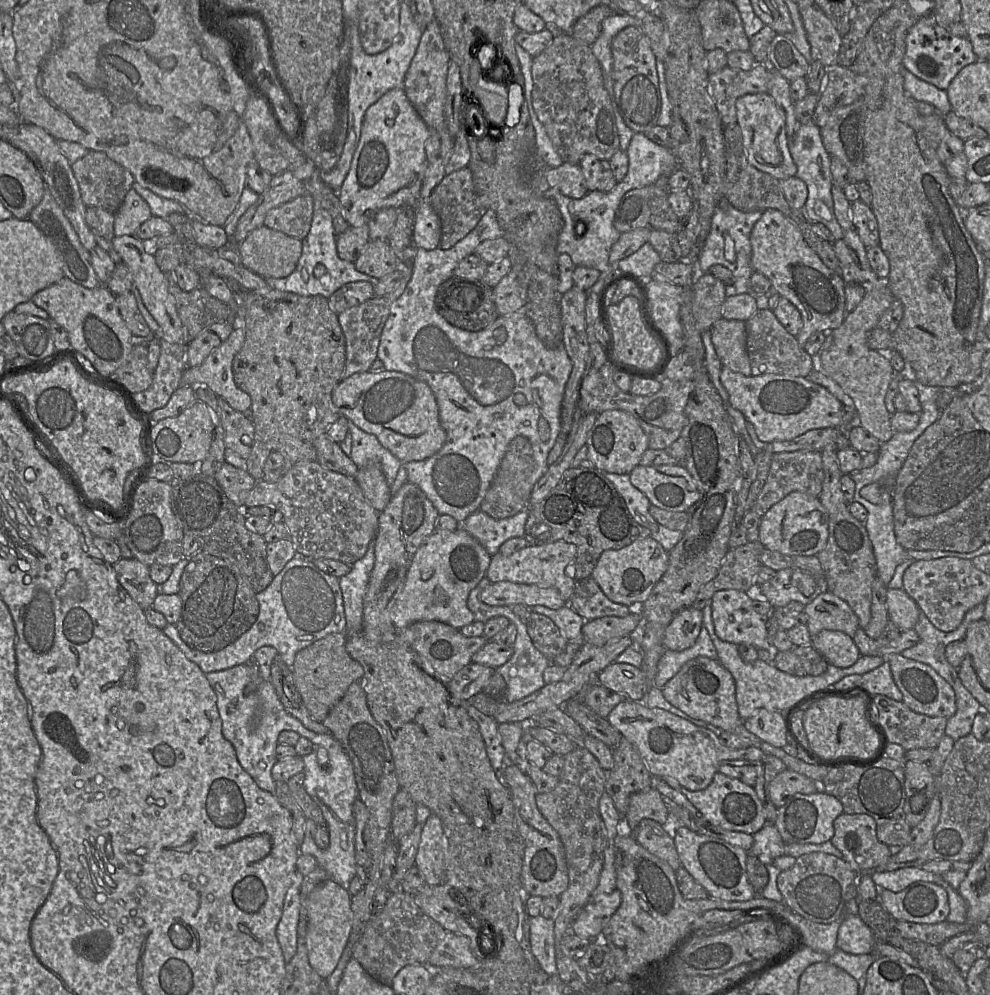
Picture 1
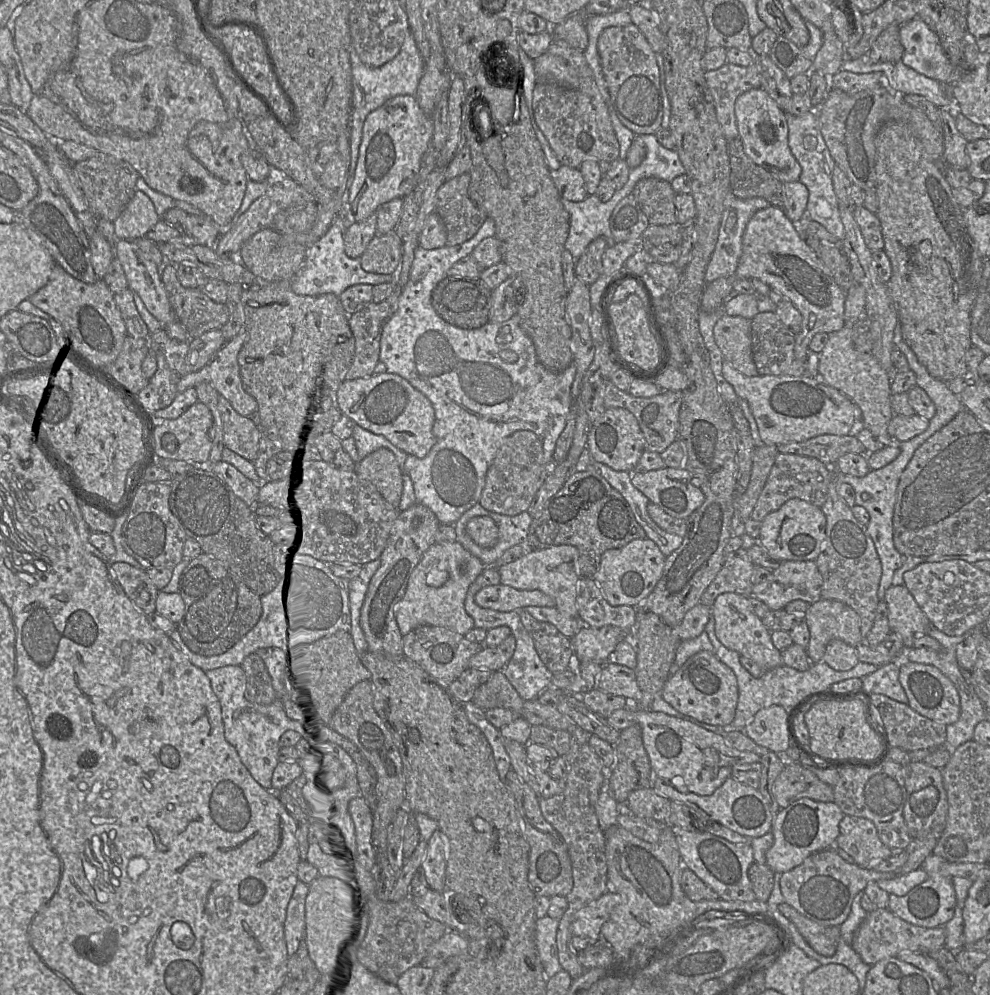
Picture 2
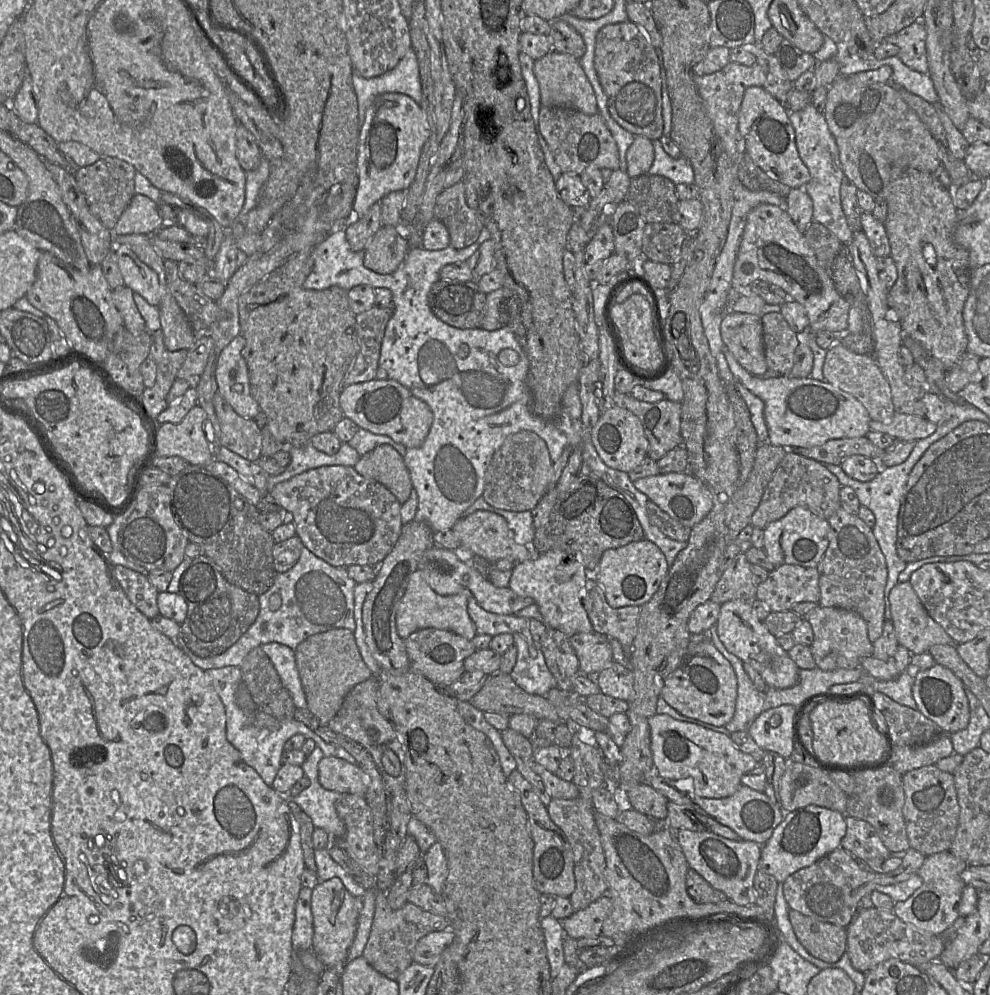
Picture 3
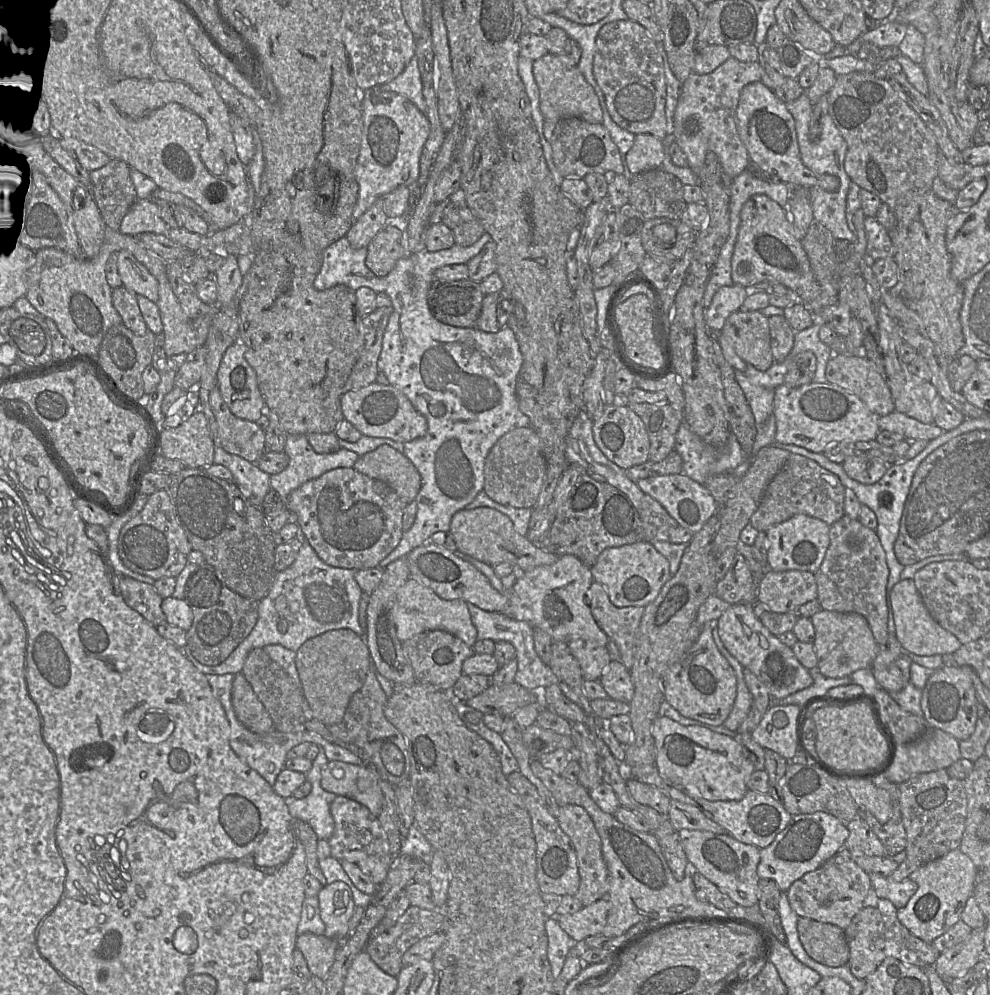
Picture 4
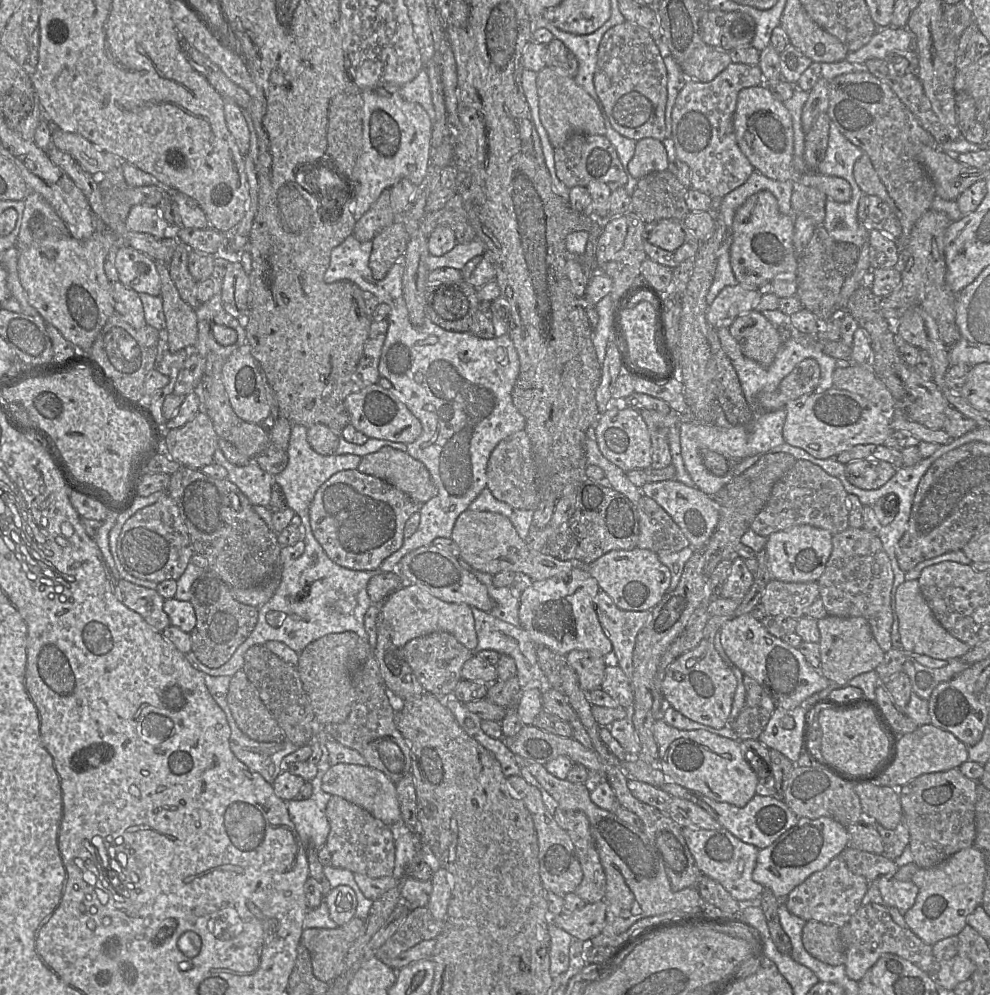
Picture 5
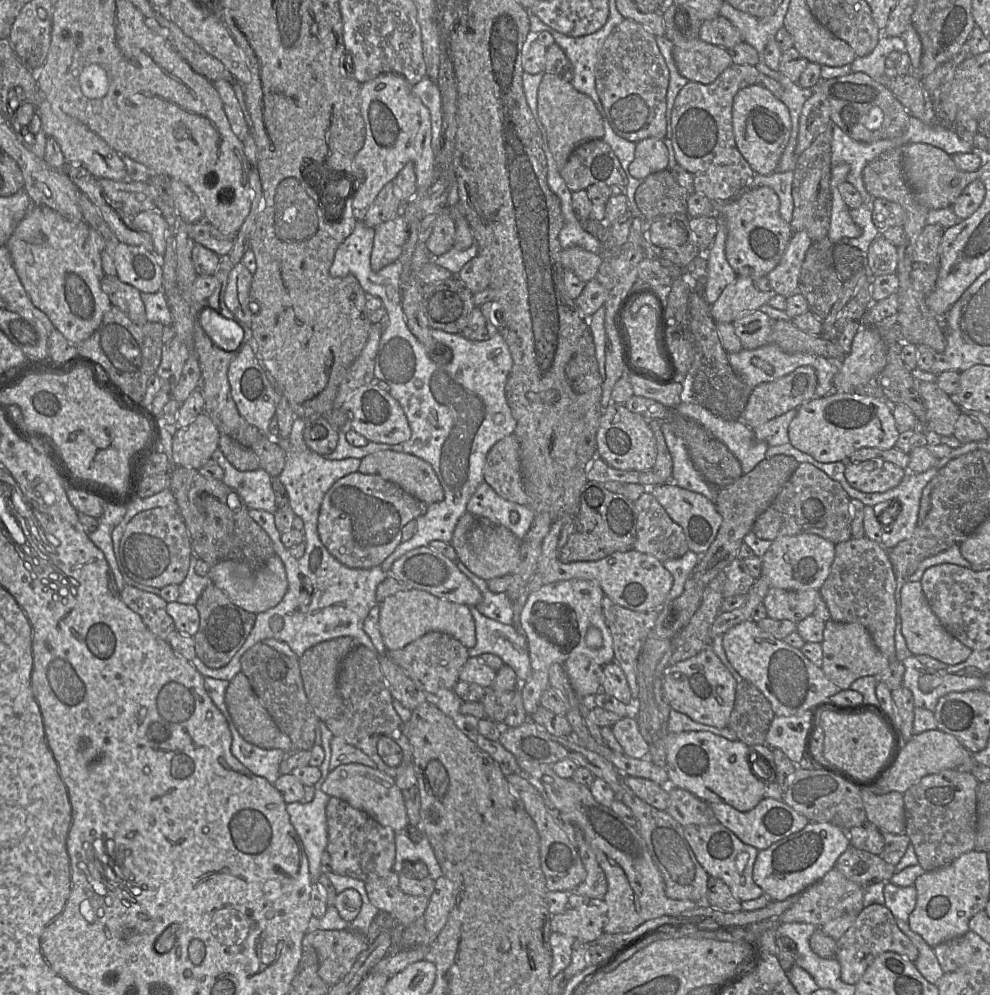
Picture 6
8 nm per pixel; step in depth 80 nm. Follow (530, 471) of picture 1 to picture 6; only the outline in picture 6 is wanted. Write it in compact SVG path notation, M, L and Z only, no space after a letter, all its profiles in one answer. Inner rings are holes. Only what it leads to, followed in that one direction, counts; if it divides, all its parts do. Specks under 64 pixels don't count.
M514 434L498 441L487 454L484 481L501 498L529 505L521 471L520 444Z

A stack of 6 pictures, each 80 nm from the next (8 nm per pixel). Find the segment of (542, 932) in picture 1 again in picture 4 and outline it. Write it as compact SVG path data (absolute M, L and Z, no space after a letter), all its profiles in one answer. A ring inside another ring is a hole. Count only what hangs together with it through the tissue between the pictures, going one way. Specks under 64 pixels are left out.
M552 916L546 918L545 930L548 938L547 957L551 966L552 976L557 978L574 943Z

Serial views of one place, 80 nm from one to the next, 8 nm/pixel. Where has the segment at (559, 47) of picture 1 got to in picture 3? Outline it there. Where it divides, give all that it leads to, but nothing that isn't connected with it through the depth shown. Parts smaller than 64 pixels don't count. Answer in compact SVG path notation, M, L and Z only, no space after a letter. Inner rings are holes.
M541 105L539 127L562 173L581 175L587 168L620 169L617 144L599 113L586 115L568 108Z

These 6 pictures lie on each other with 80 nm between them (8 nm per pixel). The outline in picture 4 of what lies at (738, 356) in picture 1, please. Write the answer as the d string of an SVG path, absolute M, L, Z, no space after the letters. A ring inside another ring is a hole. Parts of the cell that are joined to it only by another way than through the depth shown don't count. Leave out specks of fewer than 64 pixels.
M760 311L732 313L721 333L730 339L737 355L757 370L766 371L774 363L768 318Z

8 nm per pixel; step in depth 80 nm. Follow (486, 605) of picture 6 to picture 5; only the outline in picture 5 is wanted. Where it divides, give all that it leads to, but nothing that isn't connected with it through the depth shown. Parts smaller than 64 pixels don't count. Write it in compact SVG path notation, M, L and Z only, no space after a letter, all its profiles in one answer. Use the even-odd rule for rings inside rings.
M462 557L458 562L465 570L473 574L479 582L486 586L489 595L495 601L495 607L488 613L507 623L520 626L519 596L516 595L509 587L494 586L492 575L472 568Z

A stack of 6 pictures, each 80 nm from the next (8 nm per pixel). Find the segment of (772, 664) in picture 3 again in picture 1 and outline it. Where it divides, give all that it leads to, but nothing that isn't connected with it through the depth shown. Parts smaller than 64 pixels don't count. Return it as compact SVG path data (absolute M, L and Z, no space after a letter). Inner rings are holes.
M734 589L717 591L711 601L714 629L723 641L769 649L769 625L754 609L753 594Z

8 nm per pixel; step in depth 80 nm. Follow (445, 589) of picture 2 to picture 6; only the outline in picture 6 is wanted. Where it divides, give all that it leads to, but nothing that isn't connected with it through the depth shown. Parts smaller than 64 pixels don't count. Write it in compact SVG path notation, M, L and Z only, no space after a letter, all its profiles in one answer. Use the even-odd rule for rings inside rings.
M418 589L397 592L380 603L379 629L387 651L399 650L428 632L447 633L468 649L476 644L475 621L467 605Z

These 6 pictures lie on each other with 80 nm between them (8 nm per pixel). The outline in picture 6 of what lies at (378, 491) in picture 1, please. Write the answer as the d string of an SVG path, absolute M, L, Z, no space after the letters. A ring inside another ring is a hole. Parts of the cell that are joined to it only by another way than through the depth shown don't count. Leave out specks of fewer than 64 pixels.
M377 451L361 459L358 471L381 476L427 505L444 498L444 490L432 466L409 453Z

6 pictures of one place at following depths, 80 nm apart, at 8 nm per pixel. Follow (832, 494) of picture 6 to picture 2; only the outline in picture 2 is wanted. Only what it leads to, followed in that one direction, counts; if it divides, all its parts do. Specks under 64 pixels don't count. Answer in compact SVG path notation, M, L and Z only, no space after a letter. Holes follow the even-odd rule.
M778 453L763 490L751 513L751 518L761 522L769 513L779 509L792 498L799 498L817 507L822 507L827 499L831 481L831 466L824 464L820 460L797 454Z

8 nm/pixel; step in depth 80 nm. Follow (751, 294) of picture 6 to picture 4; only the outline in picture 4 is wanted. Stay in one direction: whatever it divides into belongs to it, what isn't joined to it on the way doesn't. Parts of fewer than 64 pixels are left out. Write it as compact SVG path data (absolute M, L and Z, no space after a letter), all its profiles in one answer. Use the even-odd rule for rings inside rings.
M733 284L720 288L705 310L705 322L712 333L721 333L727 318L741 307L748 296L747 289Z

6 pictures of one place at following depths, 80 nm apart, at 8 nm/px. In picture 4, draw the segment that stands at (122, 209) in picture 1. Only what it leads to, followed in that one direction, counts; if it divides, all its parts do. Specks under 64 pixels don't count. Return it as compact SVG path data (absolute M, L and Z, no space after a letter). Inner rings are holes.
M137 198L123 217L118 231L137 236L145 232L166 234L168 229L160 217L159 206L148 198Z

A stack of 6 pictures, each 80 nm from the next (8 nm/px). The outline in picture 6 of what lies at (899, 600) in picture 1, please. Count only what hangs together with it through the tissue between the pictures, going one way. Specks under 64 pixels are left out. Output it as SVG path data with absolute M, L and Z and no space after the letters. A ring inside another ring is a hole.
M907 581L901 589L901 630L910 652L914 655L928 655L949 665L964 662L972 650L952 636L933 613L920 581Z

